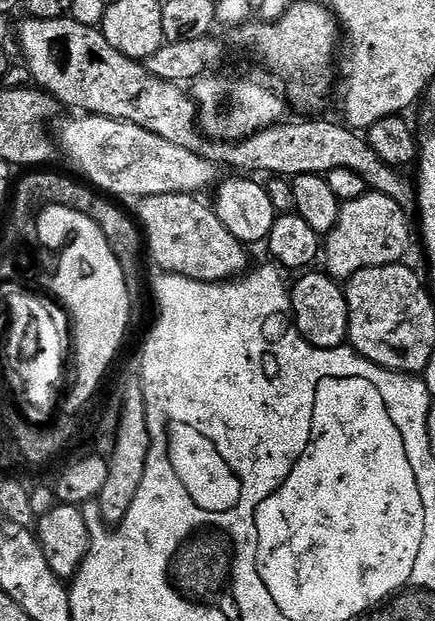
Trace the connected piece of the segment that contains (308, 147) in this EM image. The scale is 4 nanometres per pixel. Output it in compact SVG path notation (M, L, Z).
M30 17L24 18L24 20L25 20L24 23L21 24L19 27L19 47L21 50L23 50L23 59L25 62L27 62L27 67L29 70L31 70L32 77L35 78L37 82L39 82L36 84L38 84L38 86L40 88L42 88L42 90L46 91L47 94L52 95L52 97L54 97L54 99L55 99L56 104L63 106L63 103L64 103L64 105L67 107L75 107L75 108L71 108L71 109L74 109L76 112L79 112L79 113L86 113L88 115L104 115L105 117L109 117L110 119L120 119L121 121L129 121L133 125L141 125L141 129L149 129L149 133L157 133L157 137L165 137L165 141L173 141L173 145L181 145L181 149L189 149L191 152L193 152L194 155L199 155L203 159L208 159L209 162L218 165L220 168L226 169L226 167L233 167L235 169L241 170L241 171L238 171L241 173L255 173L255 172L251 172L251 171L265 171L269 175L287 175L286 177L294 177L297 175L322 175L325 177L333 169L353 169L353 173L359 174L359 176L361 177L361 181L365 181L365 185L367 186L368 189L376 191L377 193L381 193L385 197L393 197L393 201L397 201L397 205L401 205L401 209L403 210L403 212L405 214L407 214L408 217L414 216L416 214L416 211L417 211L416 184L414 182L412 182L412 180L410 183L410 181L407 180L405 176L403 176L406 174L404 174L404 172L402 170L390 167L389 165L385 165L385 161L381 161L381 157L377 157L377 153L373 153L373 149L371 148L371 146L369 144L367 144L366 138L364 138L364 136L362 134L360 134L360 132L358 130L352 129L352 128L344 125L342 122L339 122L340 124L339 123L330 123L329 120L323 119L324 117L311 117L311 118L308 118L306 121L299 121L299 122L303 122L303 123L290 123L290 121L284 121L282 123L276 124L274 127L267 127L267 128L265 128L264 131L258 131L258 133L256 133L256 135L251 135L250 137L248 137L248 139L241 139L241 140L239 140L238 143L216 143L215 140L206 138L204 136L203 132L200 131L199 125L197 122L197 104L196 104L194 98L192 98L192 96L190 94L188 94L188 92L187 92L187 95L185 92L183 92L186 90L184 90L184 88L182 86L180 86L180 84L170 83L169 81L161 81L161 77L153 77L153 73L149 73L149 69L146 67L146 65L144 65L142 62L140 62L140 60L130 59L129 57L125 57L125 53L117 53L117 49L113 49L113 45L109 45L109 41L105 41L105 37L103 36L102 30L100 30L100 28L90 27L89 25L81 25L78 21L76 21L76 19L72 19L70 17L68 17L66 19L54 19L53 21L41 21L40 19L32 19Z

